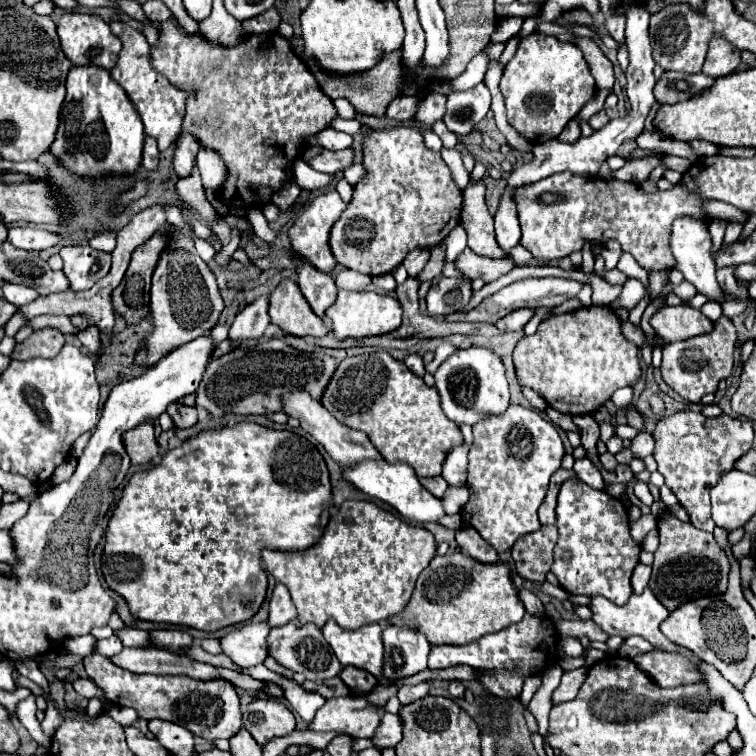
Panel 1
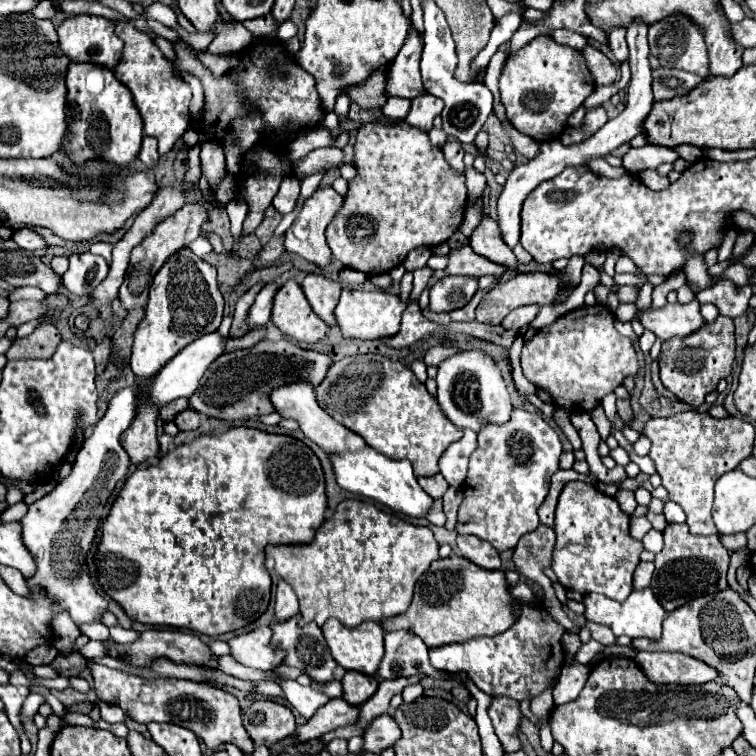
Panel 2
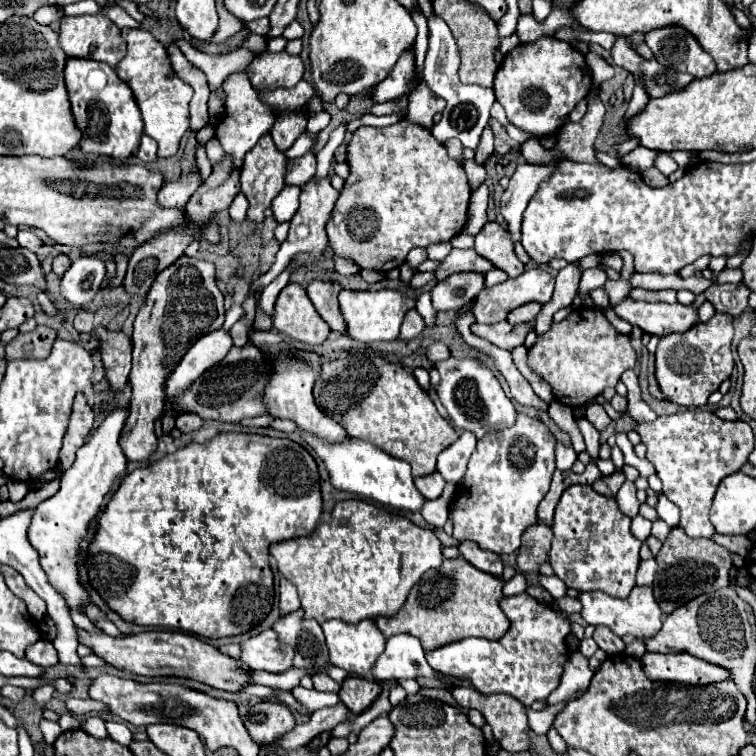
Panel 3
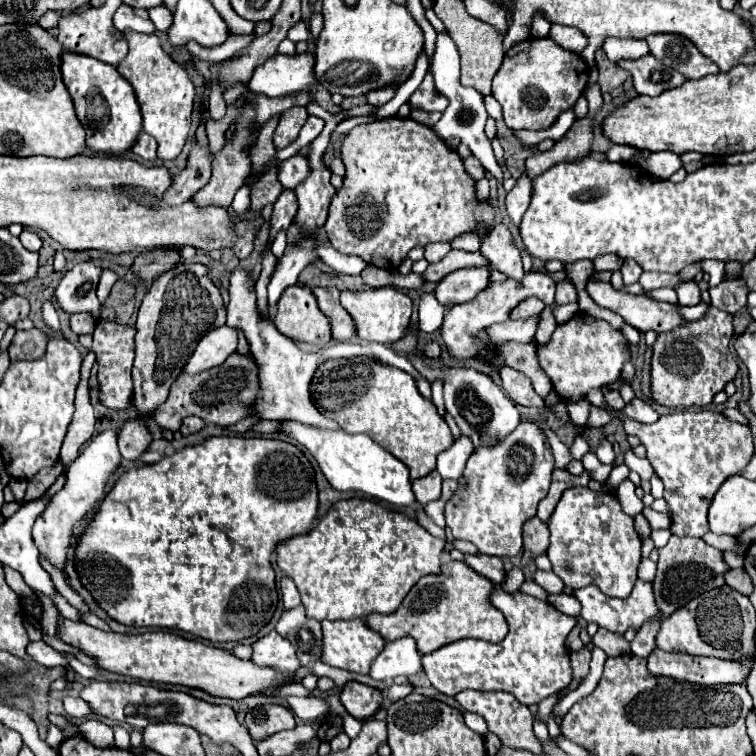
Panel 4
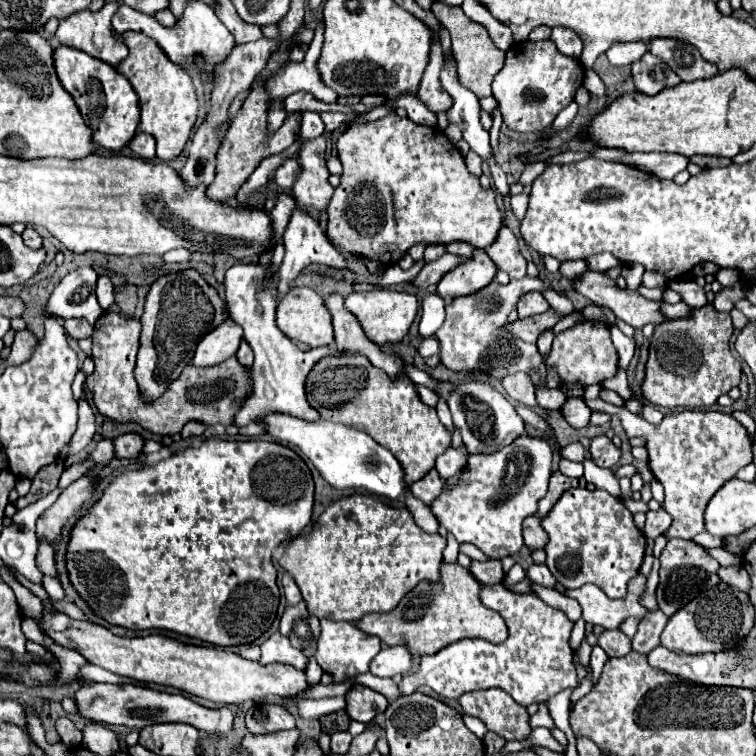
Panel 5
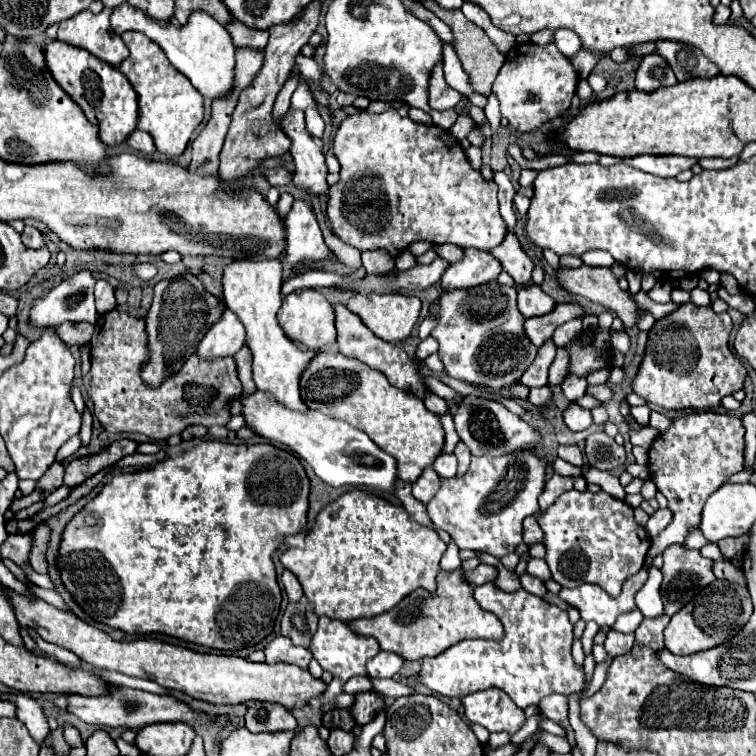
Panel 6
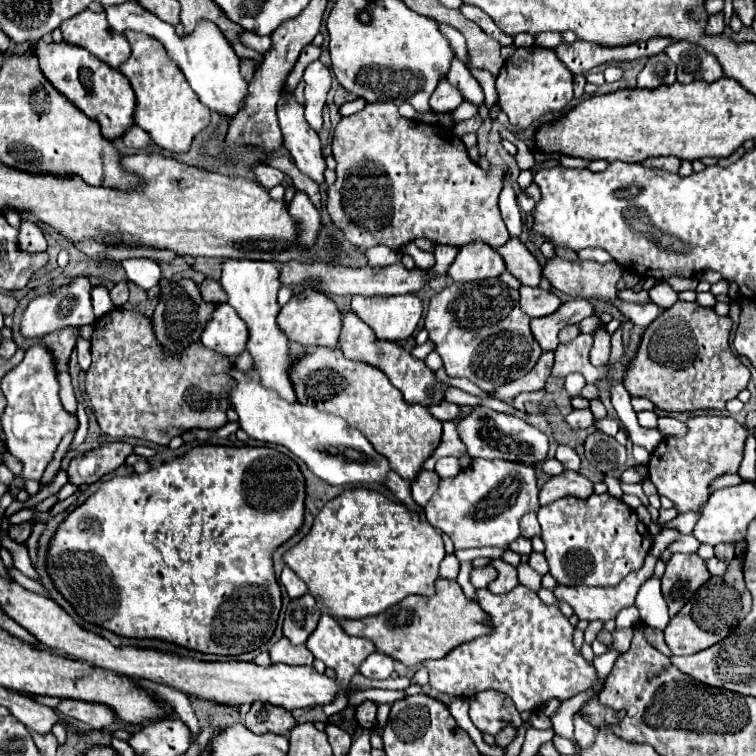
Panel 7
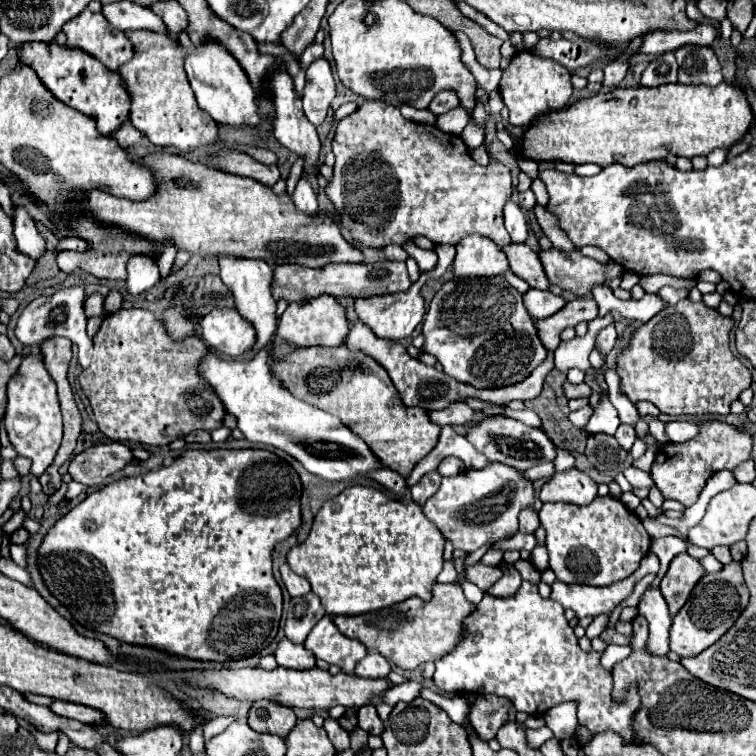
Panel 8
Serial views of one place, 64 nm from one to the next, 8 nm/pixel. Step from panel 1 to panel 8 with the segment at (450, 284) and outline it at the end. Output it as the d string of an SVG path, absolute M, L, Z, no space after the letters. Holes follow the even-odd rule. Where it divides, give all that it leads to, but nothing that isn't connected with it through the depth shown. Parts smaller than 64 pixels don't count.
M470 234L456 244L456 276L496 276L508 270L506 254L486 236Z

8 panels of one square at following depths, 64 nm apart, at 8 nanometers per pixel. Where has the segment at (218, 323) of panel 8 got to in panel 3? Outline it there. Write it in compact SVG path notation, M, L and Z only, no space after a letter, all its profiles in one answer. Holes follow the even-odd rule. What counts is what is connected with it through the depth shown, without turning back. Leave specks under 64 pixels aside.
M222 328L202 336L186 352L184 360L172 372L172 376L170 376L168 384L166 384L166 394L176 396L176 392L188 390L188 384L192 384L192 380L202 376L214 364L222 362L232 346L234 346L234 342L232 342L230 332L224 332Z

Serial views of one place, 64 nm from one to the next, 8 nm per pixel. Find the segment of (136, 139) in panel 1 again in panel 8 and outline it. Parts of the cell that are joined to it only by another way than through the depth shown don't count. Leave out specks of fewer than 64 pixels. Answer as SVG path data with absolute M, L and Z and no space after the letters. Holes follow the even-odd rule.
M28 42L18 48L18 60L24 66L30 66L40 82L66 106L90 116L96 120L96 128L102 134L112 134L116 128L120 128L122 122L128 120L130 104L128 104L128 92L120 80L120 76L104 64L100 64L96 58L88 56L86 52L80 52L76 48L66 48L58 44L40 44L40 42Z

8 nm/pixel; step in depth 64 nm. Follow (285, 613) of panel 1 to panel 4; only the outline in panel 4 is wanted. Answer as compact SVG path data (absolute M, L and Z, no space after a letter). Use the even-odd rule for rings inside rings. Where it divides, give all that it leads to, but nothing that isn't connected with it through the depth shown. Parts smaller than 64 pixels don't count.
M282 578L280 582L280 588L282 588L282 598L284 598L284 608L290 610L290 608L296 608L300 604L300 594L298 594L298 588L296 584L290 580L290 578Z

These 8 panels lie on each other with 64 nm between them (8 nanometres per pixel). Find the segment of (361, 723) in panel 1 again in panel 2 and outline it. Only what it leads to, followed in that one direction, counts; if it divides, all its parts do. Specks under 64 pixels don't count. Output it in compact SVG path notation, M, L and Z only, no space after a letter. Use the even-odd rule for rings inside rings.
M342 698L330 700L326 706L318 708L316 714L304 726L296 728L296 732L294 732L296 744L302 744L312 738L320 738L322 734L336 730L340 726L354 724L358 720L358 712L360 712L360 708L344 702Z

